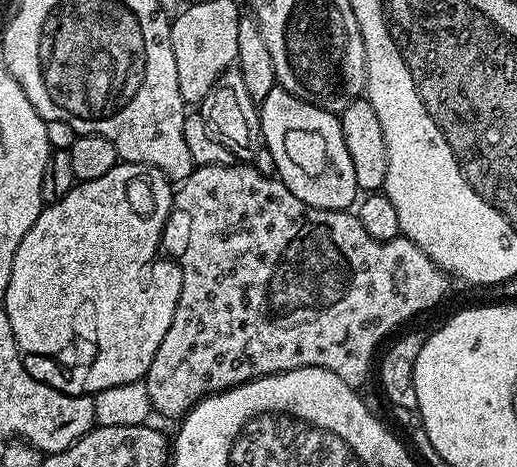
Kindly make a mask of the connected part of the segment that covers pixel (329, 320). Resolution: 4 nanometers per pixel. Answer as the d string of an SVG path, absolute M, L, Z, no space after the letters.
M247 162L222 164L221 166L205 166L204 164L196 166L194 170L187 175L187 179L182 181L182 183L174 189L171 197L171 209L169 210L167 221L163 227L161 248L170 259L178 264L181 270L181 298L177 298L177 310L173 310L173 322L169 322L169 330L165 330L165 338L161 338L161 346L157 346L157 354L153 354L153 362L149 366L145 379L147 381L147 389L149 390L152 409L154 409L158 415L160 412L163 416L176 416L176 418L186 416L187 411L195 405L197 401L204 400L206 396L212 396L215 392L224 392L226 388L236 388L238 384L244 384L245 382L256 380L262 376L272 376L273 374L281 374L289 370L297 370L298 368L324 368L333 374L337 374L337 378L341 378L341 382L345 382L351 388L358 389L360 387L359 384L366 382L367 371L369 371L370 368L372 371L373 361L376 359L375 347L378 346L379 339L381 339L382 336L389 335L402 320L407 320L410 316L415 316L418 312L423 312L426 308L433 307L434 304L446 294L447 280L449 281L448 273L444 272L442 268L438 268L438 266L436 266L412 240L408 240L406 236L400 234L395 240L374 240L373 238L369 238L369 234L365 234L365 226L361 226L358 215L352 214L347 210L314 208L313 206L309 206L305 202L301 202L301 198L297 198L297 194L293 194L293 190L286 188L282 180L275 176L261 174Z

